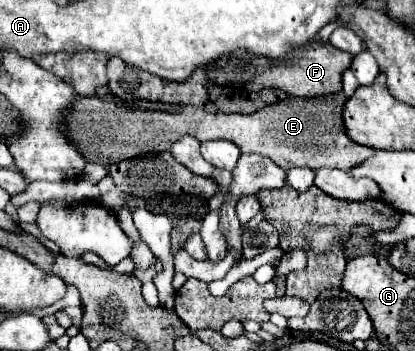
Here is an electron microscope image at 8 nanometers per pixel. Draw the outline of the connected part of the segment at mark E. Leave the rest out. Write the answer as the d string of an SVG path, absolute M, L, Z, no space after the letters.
M336 92L336 94L320 96L320 98L294 98L294 96L288 96L282 102L266 106L266 108L254 112L254 114L242 116L242 114L222 114L222 112L208 114L202 108L196 108L196 106L184 106L180 112L128 108L128 106L116 106L114 102L100 100L96 96L84 96L84 98L78 98L68 108L68 114L64 118L64 134L68 134L72 144L80 150L80 154L84 154L84 158L88 158L88 162L96 162L96 164L104 164L104 166L110 166L110 164L116 164L120 160L128 160L128 158L134 158L134 156L140 156L140 154L168 150L172 146L172 142L176 142L178 138L190 134L190 136L198 138L200 142L206 142L206 140L230 140L244 154L256 152L256 154L268 156L284 170L290 170L294 166L312 168L312 170L318 170L318 168L350 170L352 166L362 164L370 154L374 154L374 150L368 148L368 146L360 146L360 144L352 142L346 136L344 124L342 124L344 102L346 102L344 92Z

